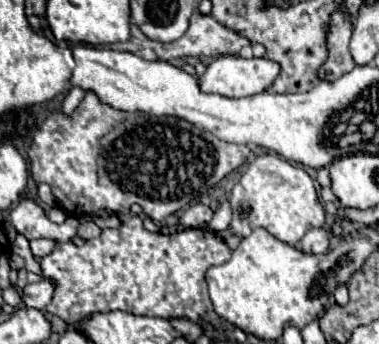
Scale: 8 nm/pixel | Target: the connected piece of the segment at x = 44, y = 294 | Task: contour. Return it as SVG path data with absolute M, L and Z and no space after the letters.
M40 280L38 284L26 284L22 292L24 292L22 300L24 300L26 306L36 308L36 310L44 310L52 300L54 286L50 282L46 282L46 280Z

